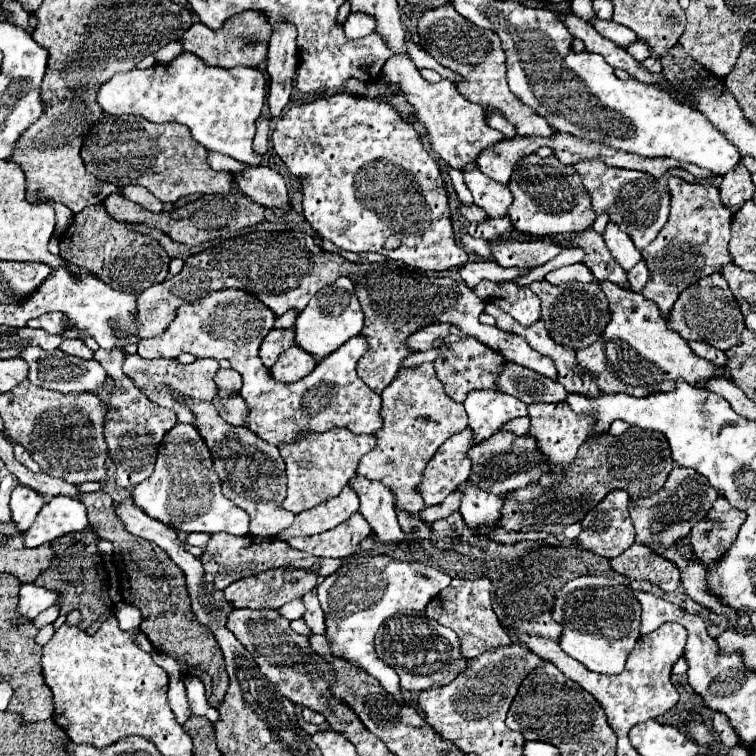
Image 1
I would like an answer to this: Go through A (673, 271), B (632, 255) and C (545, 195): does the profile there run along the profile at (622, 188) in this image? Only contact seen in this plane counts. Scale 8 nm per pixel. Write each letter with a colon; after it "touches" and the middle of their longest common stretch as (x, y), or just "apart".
A: touches (665, 222)
B: touches (626, 234)
C: touches (585, 189)

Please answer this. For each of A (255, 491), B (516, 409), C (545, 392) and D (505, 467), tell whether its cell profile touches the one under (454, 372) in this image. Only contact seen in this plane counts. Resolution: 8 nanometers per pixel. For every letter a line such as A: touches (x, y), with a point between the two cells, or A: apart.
A: apart
B: touches (477, 388)
C: touches (497, 374)
D: apart

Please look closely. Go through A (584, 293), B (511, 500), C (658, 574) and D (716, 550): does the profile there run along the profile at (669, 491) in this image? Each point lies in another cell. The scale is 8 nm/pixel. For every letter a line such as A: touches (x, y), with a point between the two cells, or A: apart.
A: apart
B: touches (656, 491)
C: touches (644, 544)
D: touches (703, 516)

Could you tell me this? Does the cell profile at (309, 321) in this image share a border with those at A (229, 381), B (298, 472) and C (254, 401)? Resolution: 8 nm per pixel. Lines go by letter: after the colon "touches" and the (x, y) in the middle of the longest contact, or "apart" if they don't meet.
A: apart
B: apart
C: touches (338, 347)

